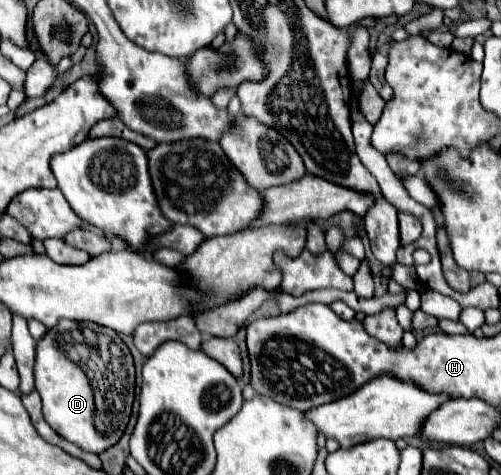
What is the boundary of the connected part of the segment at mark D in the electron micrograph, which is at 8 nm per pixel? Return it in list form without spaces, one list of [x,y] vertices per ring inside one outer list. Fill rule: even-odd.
[[[60,320],[36,344],[34,380],[36,392],[42,398],[44,420],[68,442],[86,452],[100,454],[106,448],[114,446],[124,434],[134,404],[134,360],[126,344],[114,330],[94,322]]]

